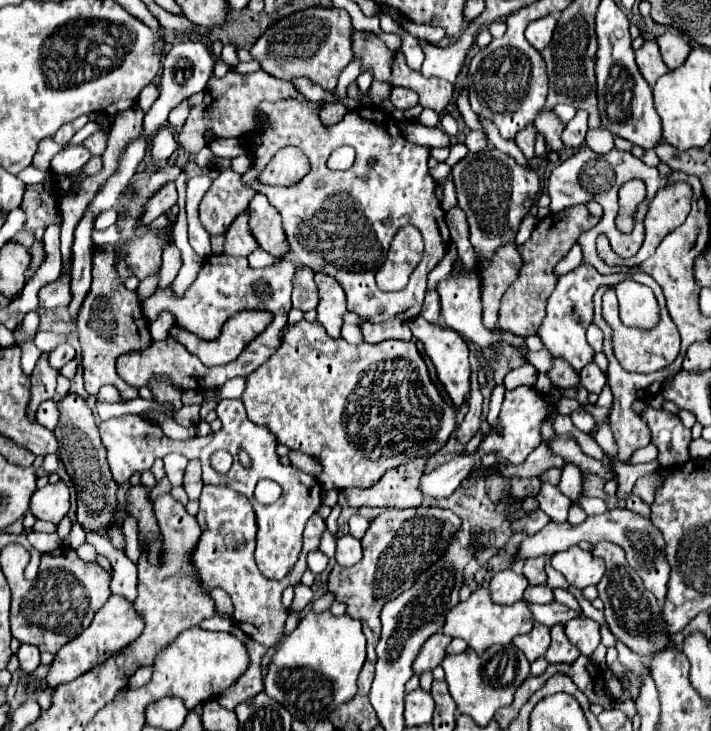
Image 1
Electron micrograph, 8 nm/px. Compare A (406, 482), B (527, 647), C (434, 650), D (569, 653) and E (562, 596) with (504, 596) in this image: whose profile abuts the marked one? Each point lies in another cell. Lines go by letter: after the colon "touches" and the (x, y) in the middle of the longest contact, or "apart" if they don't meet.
A: apart
B: apart
C: apart
D: apart
E: apart

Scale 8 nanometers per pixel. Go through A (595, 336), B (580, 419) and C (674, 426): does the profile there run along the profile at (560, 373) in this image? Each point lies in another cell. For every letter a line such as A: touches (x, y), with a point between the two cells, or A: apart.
A: apart
B: apart
C: apart

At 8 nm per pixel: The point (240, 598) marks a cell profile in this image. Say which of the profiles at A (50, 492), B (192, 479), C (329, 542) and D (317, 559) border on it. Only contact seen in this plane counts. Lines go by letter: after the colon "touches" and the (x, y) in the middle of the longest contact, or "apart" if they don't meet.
A: apart
B: touches (200, 491)
C: touches (321, 538)
D: touches (307, 556)

